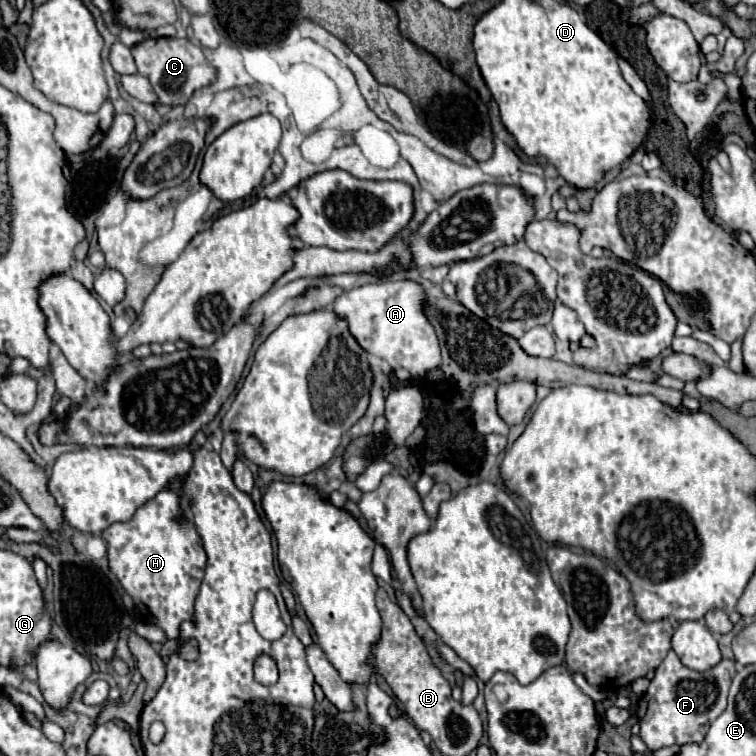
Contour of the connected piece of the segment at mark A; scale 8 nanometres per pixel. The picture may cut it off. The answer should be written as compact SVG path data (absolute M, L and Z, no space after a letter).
M382 280L344 292L334 300L334 312L348 320L352 336L366 352L386 360L392 370L406 368L412 378L422 378L442 362L436 330L424 314L424 298L426 290L420 282Z

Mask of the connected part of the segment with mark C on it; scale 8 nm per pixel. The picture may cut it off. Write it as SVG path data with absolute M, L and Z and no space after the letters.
M146 38L132 48L132 54L138 72L150 80L160 104L184 106L196 90L216 82L216 68L208 64L202 48L190 38Z

